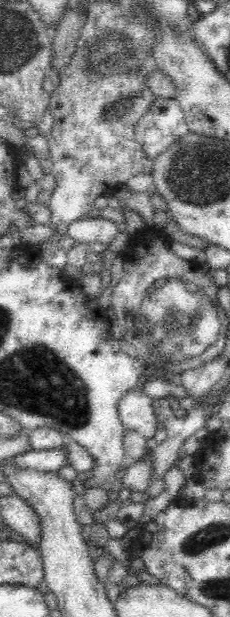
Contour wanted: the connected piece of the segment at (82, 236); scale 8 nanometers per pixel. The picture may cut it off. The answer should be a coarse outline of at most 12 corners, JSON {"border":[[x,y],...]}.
{"border":[[82,217],[67,226],[77,243],[109,246],[119,230],[105,218]]}

